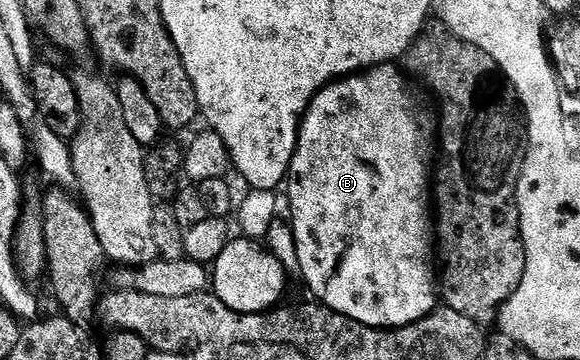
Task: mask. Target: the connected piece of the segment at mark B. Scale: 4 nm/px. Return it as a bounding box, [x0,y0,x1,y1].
[285,64,437,328]

